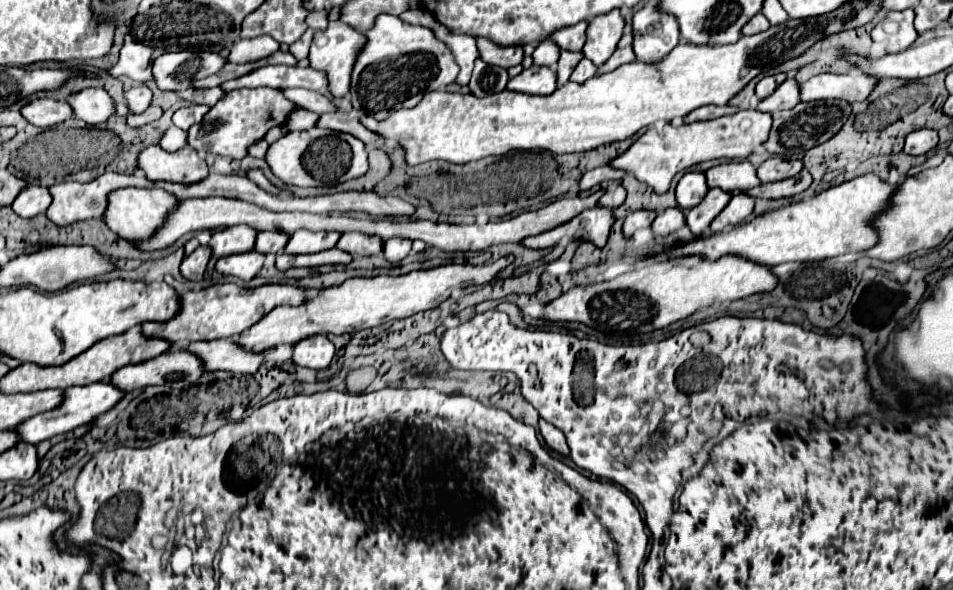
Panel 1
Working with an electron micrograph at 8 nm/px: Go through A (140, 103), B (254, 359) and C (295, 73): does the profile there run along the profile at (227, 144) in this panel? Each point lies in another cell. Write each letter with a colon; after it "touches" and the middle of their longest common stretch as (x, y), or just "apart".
A: apart
B: apart
C: touches (254, 87)

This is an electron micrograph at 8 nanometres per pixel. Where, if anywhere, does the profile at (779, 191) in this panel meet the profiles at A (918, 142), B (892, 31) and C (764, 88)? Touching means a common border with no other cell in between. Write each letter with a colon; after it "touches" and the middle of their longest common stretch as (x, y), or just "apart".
A: apart
B: apart
C: apart

